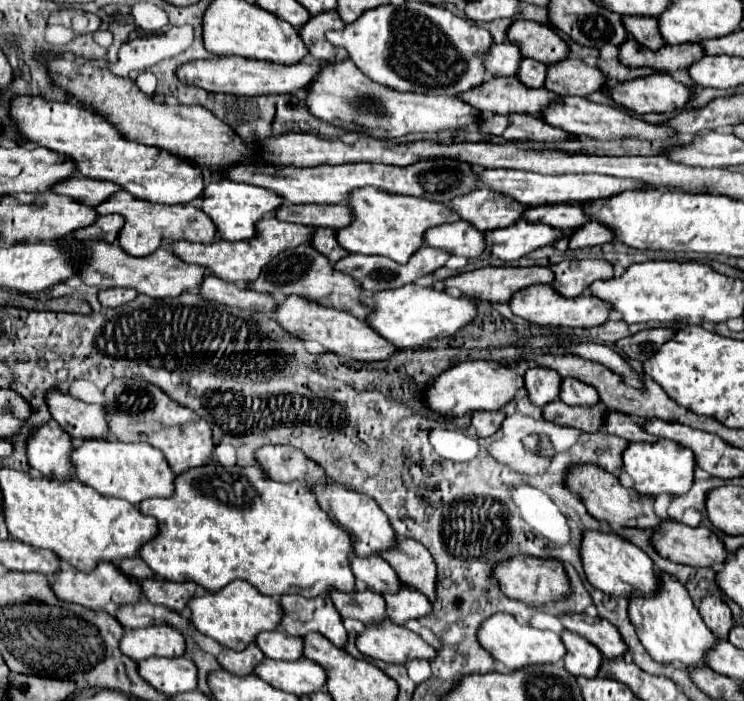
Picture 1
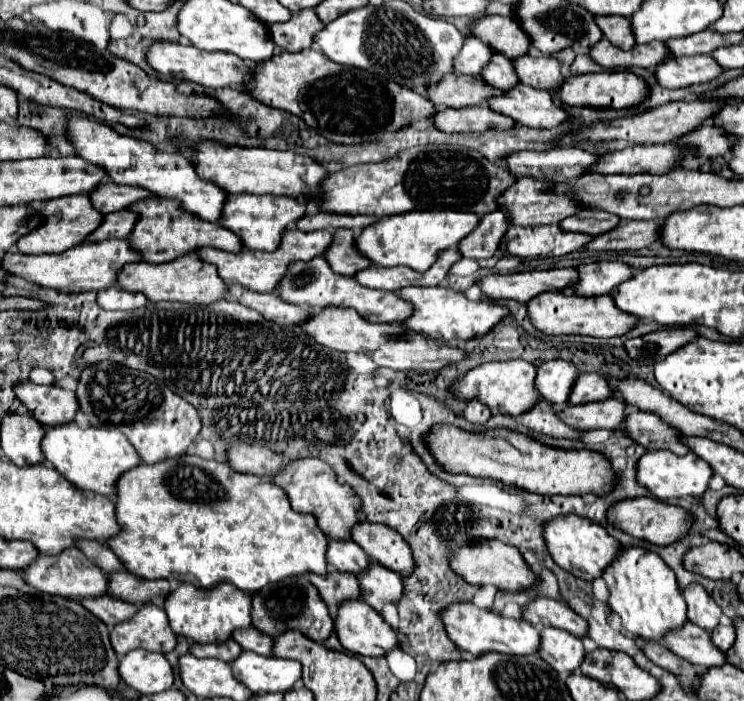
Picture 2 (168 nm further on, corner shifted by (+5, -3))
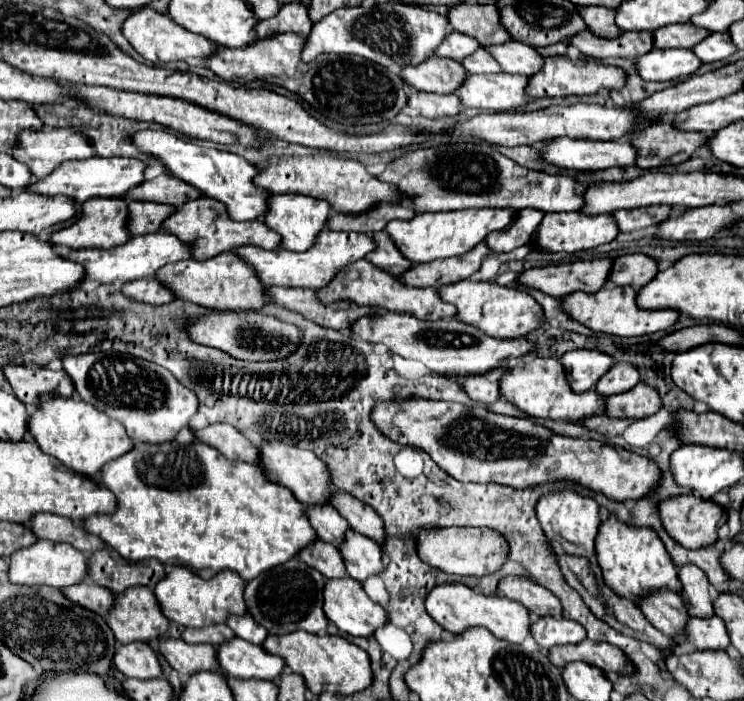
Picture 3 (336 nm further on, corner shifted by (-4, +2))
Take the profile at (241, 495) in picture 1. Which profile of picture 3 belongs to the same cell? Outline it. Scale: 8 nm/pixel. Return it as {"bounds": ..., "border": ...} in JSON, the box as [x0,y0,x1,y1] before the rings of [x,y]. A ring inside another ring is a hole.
{"bounds":[80,441,316,581],"border":[[[134,441],[134,447],[126,455],[102,467],[100,481],[116,495],[118,507],[110,515],[86,517],[80,525],[130,561],[158,559],[164,565],[188,567],[204,579],[214,577],[222,569],[230,569],[244,581],[250,581],[262,571],[296,557],[302,547],[316,539],[304,505],[286,487],[270,483],[258,465],[230,461],[218,449],[200,441],[190,445],[180,445],[178,441],[160,445]]]}

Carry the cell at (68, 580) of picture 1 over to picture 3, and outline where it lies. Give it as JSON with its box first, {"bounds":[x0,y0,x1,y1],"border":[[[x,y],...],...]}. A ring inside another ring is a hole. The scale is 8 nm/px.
{"bounds":[8,539,86,587],"border":[[[38,539],[34,545],[14,551],[8,561],[8,579],[14,585],[50,585],[50,587],[70,587],[86,579],[86,555],[78,553],[68,543],[54,543]]]}

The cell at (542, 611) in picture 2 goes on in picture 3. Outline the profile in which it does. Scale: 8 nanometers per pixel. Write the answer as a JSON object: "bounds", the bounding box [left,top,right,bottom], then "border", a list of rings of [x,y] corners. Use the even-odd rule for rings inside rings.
{"bounds":[498,577,562,617],"border":[[[502,577],[498,581],[498,591],[516,603],[522,603],[530,613],[536,613],[538,617],[562,617],[562,605],[558,599],[554,599],[546,587],[534,583],[528,577]]]}

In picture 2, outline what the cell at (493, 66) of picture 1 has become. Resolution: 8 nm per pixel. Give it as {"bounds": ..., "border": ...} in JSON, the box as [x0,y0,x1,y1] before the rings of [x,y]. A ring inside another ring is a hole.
{"bounds":[455,38,493,74],"border":[[[465,38],[465,48],[461,48],[455,64],[455,74],[481,74],[491,62],[493,50],[481,44],[479,38]]]}

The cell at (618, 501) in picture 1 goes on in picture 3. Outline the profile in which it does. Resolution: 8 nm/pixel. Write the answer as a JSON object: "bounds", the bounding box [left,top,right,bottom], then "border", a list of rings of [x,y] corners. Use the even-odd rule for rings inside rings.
{"bounds":[658,493,728,549],"border":[[[694,493],[670,497],[670,499],[662,501],[658,509],[660,509],[662,525],[668,531],[668,535],[686,549],[700,549],[700,547],[708,547],[710,543],[716,543],[718,529],[728,523],[728,515],[726,515],[724,507],[720,507],[714,501],[706,501]]]}

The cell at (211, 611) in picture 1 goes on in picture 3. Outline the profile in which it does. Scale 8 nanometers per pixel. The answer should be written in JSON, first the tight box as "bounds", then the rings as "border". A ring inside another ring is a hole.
{"bounds":[154,567,246,627],"border":[[[172,567],[164,579],[160,579],[154,587],[154,595],[158,605],[162,607],[162,613],[176,621],[182,627],[204,627],[210,623],[224,623],[228,615],[244,615],[246,603],[244,603],[244,585],[234,571],[220,571],[212,579],[202,579],[194,575],[186,567]]]}

